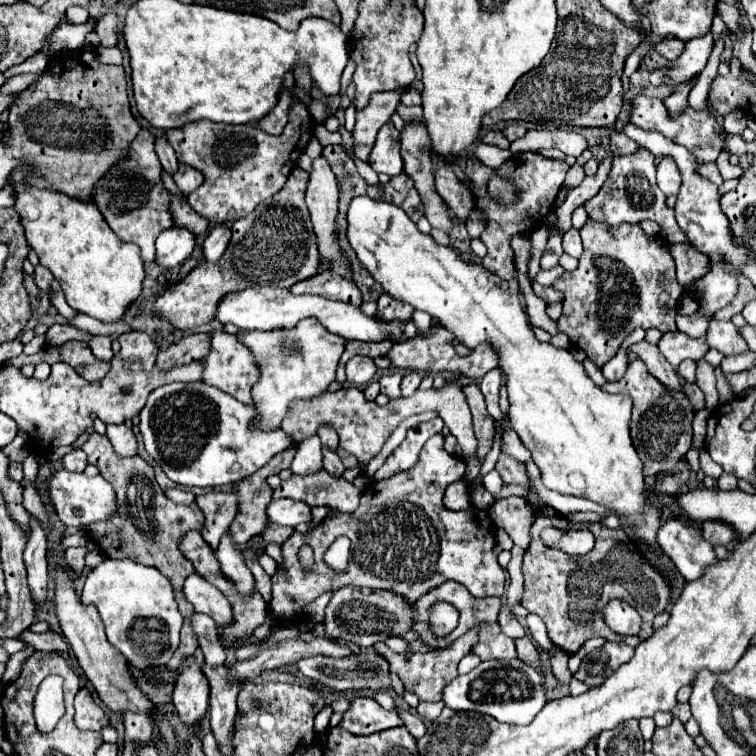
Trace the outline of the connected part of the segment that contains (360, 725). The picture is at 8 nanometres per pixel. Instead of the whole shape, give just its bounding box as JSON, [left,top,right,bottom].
[340,698,402,736]

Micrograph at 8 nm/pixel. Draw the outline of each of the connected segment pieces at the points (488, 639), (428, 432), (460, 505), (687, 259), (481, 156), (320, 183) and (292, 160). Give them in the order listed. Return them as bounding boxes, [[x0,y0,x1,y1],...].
[[412,580,516,660],[370,418,444,480],[444,480,470,510],[670,244,710,288],[474,142,512,169],[306,156,352,278],[166,100,314,224]]

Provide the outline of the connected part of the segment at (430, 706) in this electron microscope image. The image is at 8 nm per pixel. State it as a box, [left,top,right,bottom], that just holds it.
[418,702,444,720]

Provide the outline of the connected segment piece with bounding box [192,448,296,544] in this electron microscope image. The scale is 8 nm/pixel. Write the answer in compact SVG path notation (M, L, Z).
M294 448L284 450L282 454L276 454L266 466L262 466L262 468L256 470L250 478L244 478L244 480L240 480L240 482L236 482L236 484L214 486L214 488L192 488L192 492L194 492L194 494L206 494L208 490L218 490L218 492L234 492L234 494L238 494L238 514L236 514L234 522L230 524L230 530L228 530L228 532L230 532L230 536L232 536L238 544L246 544L252 536L260 534L260 532L266 528L266 506L268 506L270 500L272 500L272 488L266 484L266 476L278 474L280 470L290 468L290 462L292 462L294 454L296 454Z

